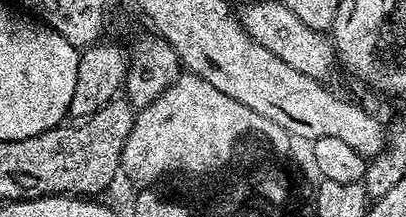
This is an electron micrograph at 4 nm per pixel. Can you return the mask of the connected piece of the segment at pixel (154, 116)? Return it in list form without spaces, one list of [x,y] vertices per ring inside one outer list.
[[[189,72],[179,73],[176,81],[167,88],[152,104],[141,107],[134,115],[132,132],[128,132],[128,140],[124,140],[122,153],[123,175],[127,174],[134,182],[154,182],[161,174],[172,175],[181,168],[204,170],[206,167],[215,166],[226,158],[231,142],[243,130],[263,130],[267,138],[273,139],[277,151],[285,150],[291,153],[292,136],[280,124],[268,120],[268,116],[260,116],[260,112],[252,112],[248,104],[240,104],[240,100],[232,100],[232,96],[224,96],[220,88],[212,88],[208,80]]]

